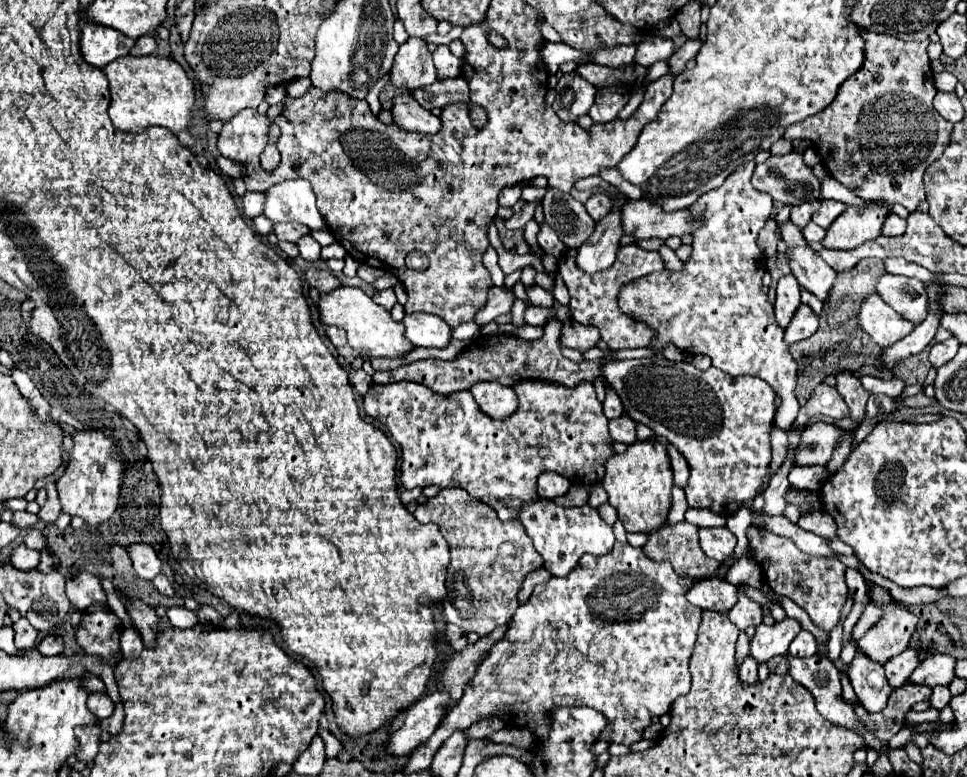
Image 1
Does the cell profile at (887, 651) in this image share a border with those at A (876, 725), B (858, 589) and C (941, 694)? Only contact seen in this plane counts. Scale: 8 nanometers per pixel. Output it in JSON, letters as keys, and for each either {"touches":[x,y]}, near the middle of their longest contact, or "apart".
{"A":"apart","B":{"touches":[868,594]},"C":"apart"}

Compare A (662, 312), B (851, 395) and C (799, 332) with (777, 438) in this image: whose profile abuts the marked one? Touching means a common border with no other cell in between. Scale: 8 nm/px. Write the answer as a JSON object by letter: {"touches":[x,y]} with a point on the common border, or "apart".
{"A":{"touches":[779,427]},"B":"apart","C":"apart"}

